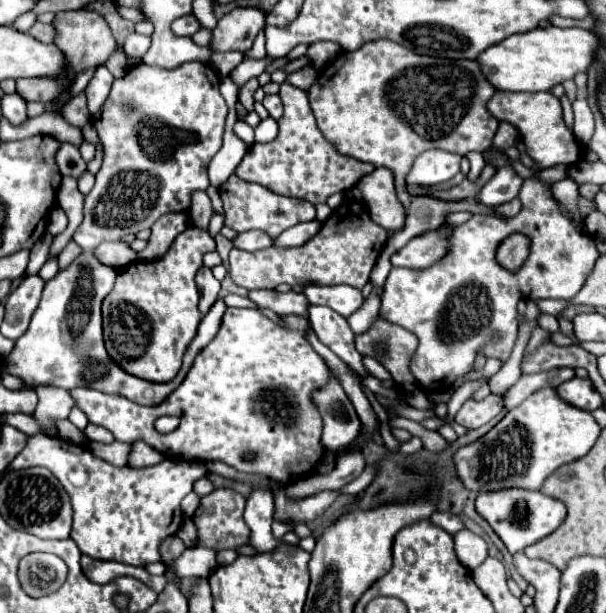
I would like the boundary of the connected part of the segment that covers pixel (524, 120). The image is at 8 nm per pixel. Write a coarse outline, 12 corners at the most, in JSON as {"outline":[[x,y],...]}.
{"outline":[[496,91],[486,109],[514,125],[532,171],[582,161],[560,99]]}

